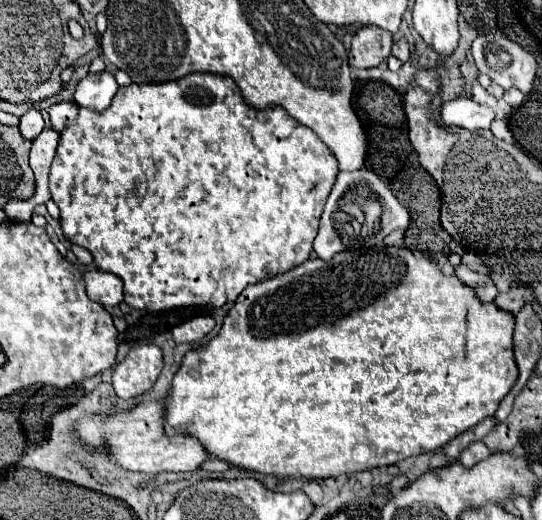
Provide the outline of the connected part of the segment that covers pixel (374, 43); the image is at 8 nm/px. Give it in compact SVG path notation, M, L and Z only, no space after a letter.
M361 27L351 41L349 49L349 65L357 69L377 67L391 55L393 35L385 29L375 27Z

